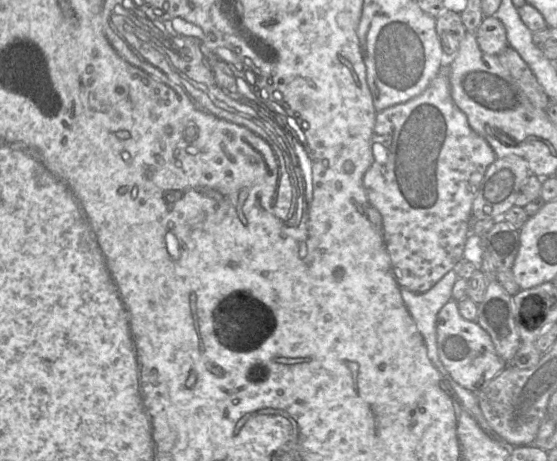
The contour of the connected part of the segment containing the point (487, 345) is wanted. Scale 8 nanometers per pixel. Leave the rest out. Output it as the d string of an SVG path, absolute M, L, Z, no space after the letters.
M454 298L450 299L438 312L437 348L444 368L454 381L474 393L507 366L507 363L496 352L490 335L477 321L463 318L458 309L458 301Z

